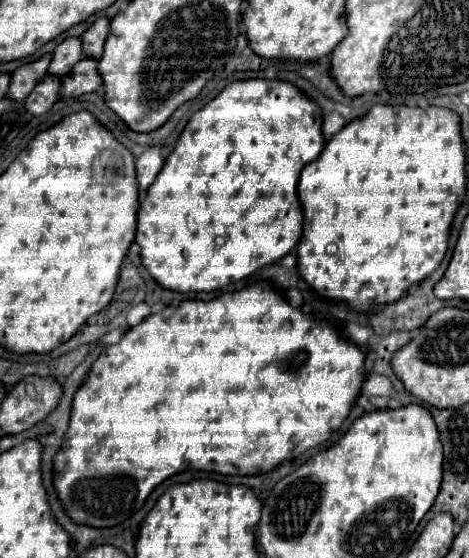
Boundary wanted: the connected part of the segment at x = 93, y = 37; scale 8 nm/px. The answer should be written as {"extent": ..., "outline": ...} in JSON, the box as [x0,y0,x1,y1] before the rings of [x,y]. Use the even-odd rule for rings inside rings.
{"extent":[81,18,109,60],"outline":[[[97,18],[83,34],[81,34],[81,44],[83,44],[83,54],[87,58],[99,60],[103,52],[103,44],[109,32],[109,20],[107,18]]]}

